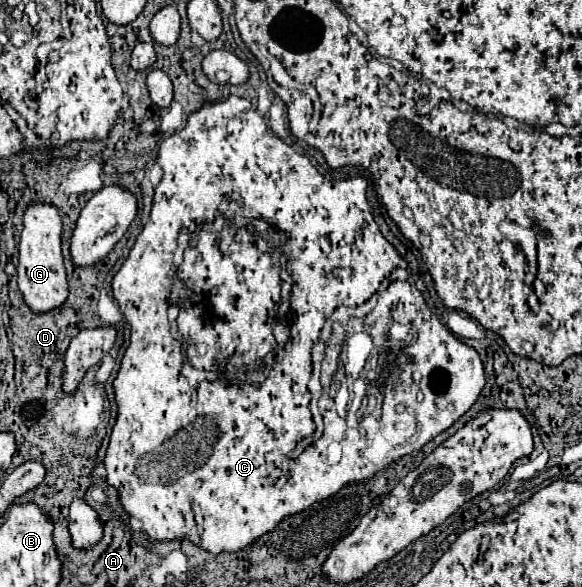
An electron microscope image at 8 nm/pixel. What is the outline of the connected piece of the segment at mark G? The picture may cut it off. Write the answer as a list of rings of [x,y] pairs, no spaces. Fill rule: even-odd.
[[[44,202],[28,204],[24,212],[24,230],[20,236],[18,258],[18,286],[28,308],[34,314],[46,314],[60,308],[68,298],[68,280],[62,256],[62,216],[60,208]]]

